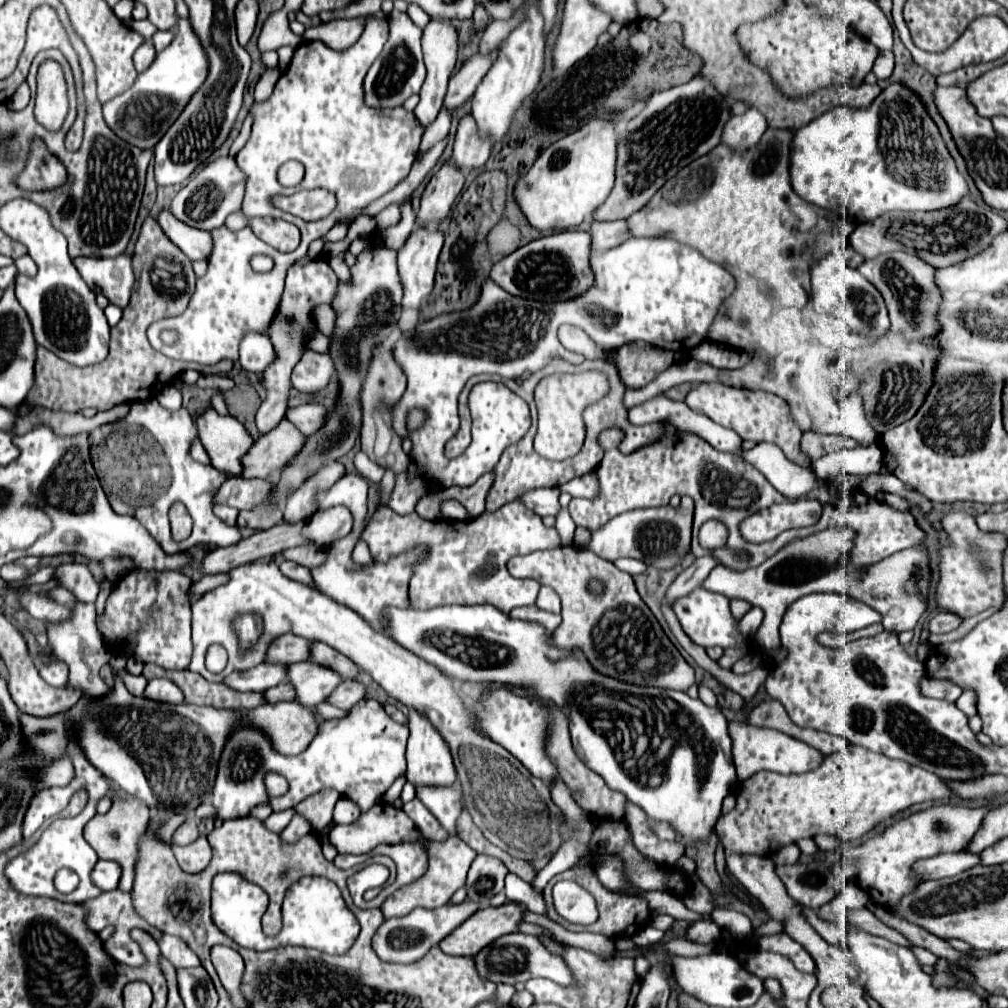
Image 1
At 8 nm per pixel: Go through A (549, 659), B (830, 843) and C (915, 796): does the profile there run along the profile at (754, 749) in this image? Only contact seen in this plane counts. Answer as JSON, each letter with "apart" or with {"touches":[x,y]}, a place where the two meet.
{"A":{"touches":[732,751]},"B":"apart","C":{"touches":[783,773]}}

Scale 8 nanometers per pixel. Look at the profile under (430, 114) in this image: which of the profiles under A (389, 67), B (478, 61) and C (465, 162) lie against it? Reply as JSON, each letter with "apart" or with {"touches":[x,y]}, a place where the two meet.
{"A":{"touches":[425,73]},"B":{"touches":[446,91]},"C":"apart"}

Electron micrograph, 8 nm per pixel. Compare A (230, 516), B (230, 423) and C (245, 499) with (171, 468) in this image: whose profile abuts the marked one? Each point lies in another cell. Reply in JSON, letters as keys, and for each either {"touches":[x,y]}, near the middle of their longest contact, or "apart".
{"A":{"touches":[220,519]},"B":{"touches":[195,427]},"C":{"touches":[217,490]}}

